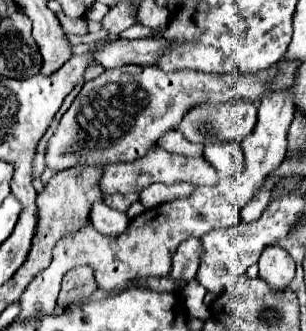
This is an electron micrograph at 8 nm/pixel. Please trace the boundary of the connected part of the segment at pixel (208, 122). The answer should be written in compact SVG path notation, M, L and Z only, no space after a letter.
M245 101L201 105L187 113L179 131L193 143L209 145L213 141L231 139L241 143L245 135L253 131L257 123L257 109Z

